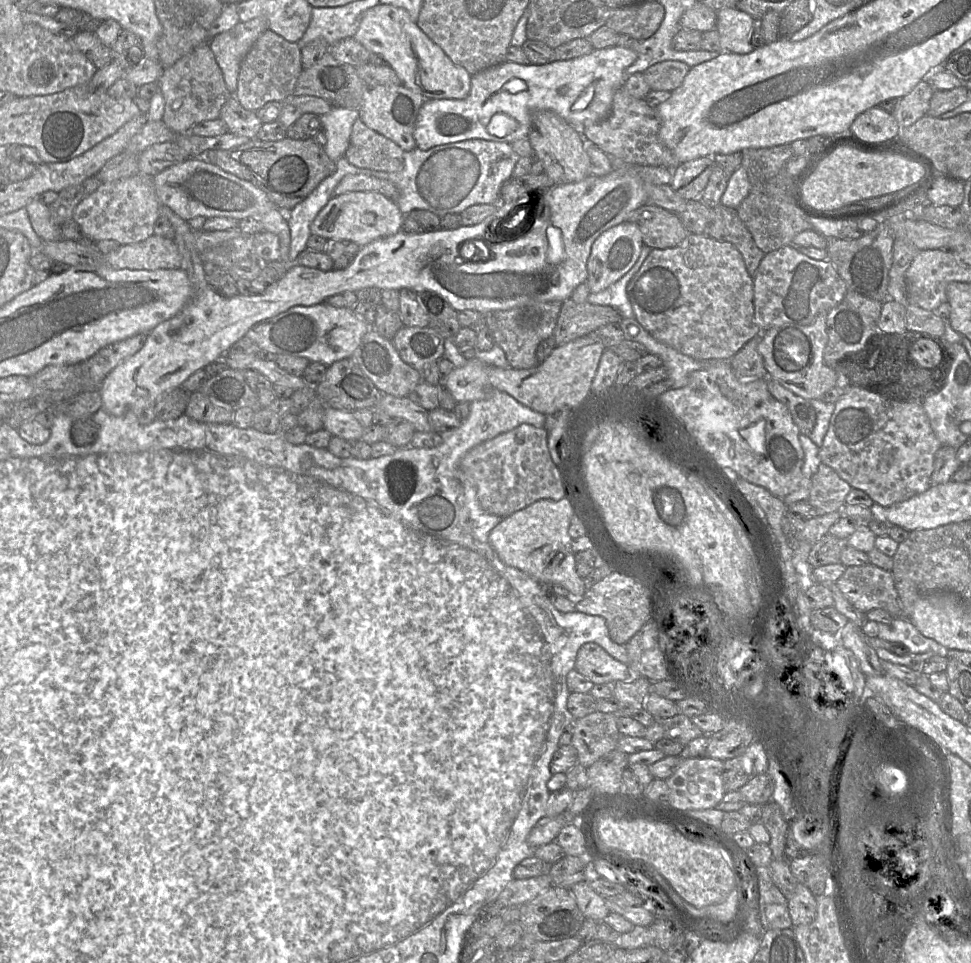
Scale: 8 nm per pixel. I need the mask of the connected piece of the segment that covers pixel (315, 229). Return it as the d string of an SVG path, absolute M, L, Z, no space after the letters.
M373 191L348 192L333 196L311 224L311 234L338 241L351 241L364 247L402 230L403 213L397 204L386 196Z

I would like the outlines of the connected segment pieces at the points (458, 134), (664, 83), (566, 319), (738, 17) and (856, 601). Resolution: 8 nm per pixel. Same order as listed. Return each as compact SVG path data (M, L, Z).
M613 46L594 49L587 55L569 60L555 60L546 64L521 65L503 61L471 75L470 93L466 98L427 99L419 110L414 130L417 148L428 150L438 145L471 139L511 144L516 140L528 138L533 114L544 110L556 113L576 128L601 121L609 115L614 94L619 88L623 87L627 79L626 69L636 59L637 52L634 49Z
M667 60L653 64L643 75L651 90L673 91L682 84L690 68L684 62Z
M571 298L562 304L553 332L555 344L563 345L576 338L588 335L599 327L620 321L620 313L611 306L576 303Z
M737 7L718 10L716 29L720 35L721 48L737 54L751 52L754 49L751 42L754 22L751 15Z
M870 563L850 566L835 583L844 597L861 612L883 609L893 618L901 616L899 595L891 571Z

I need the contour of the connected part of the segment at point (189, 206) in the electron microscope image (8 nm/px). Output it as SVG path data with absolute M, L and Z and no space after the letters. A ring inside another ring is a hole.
M188 158L153 177L155 191L166 205L185 221L196 217L227 217L241 221L258 219L274 208L268 196L252 183L230 174L205 158Z

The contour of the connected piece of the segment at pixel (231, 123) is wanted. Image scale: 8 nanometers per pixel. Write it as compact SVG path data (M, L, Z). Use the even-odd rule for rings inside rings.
M230 95L222 107L220 119L225 122L229 132L250 139L257 139L263 125L257 113L245 109L234 95Z

